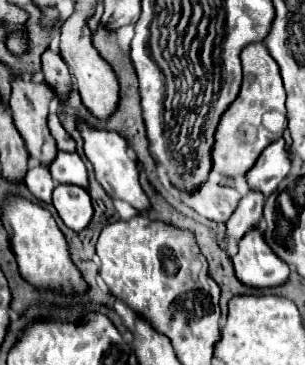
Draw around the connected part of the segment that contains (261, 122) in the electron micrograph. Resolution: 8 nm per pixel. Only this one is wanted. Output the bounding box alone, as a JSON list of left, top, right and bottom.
[213,42,287,176]

